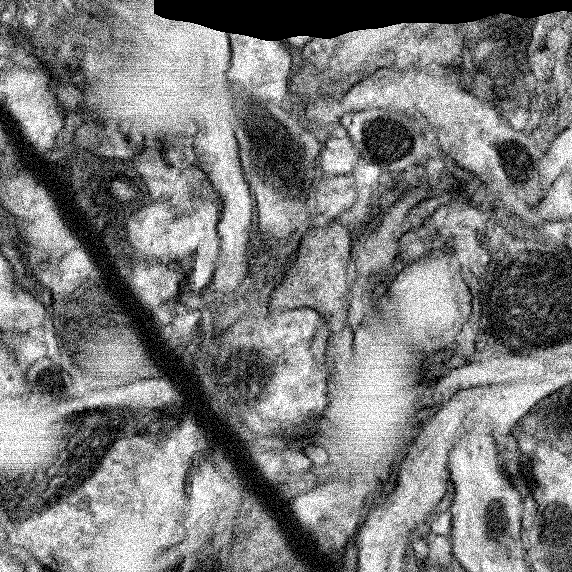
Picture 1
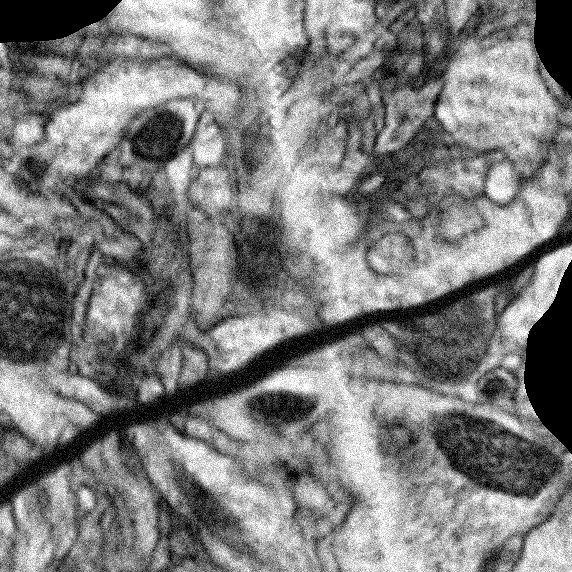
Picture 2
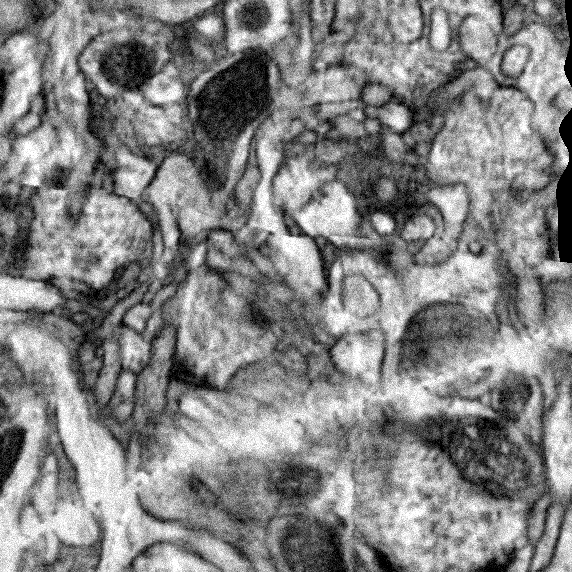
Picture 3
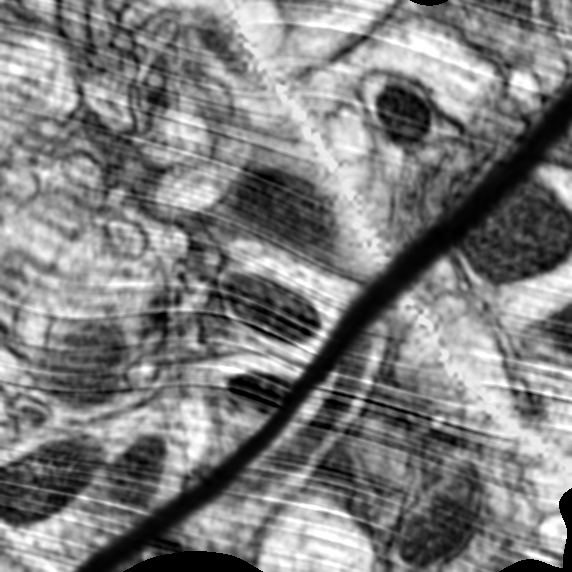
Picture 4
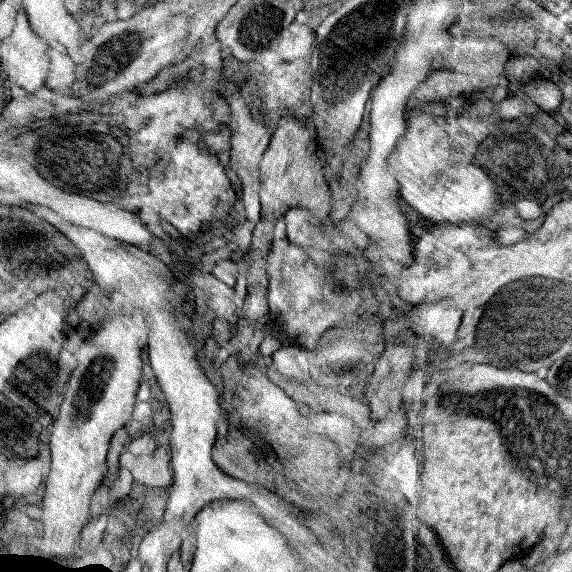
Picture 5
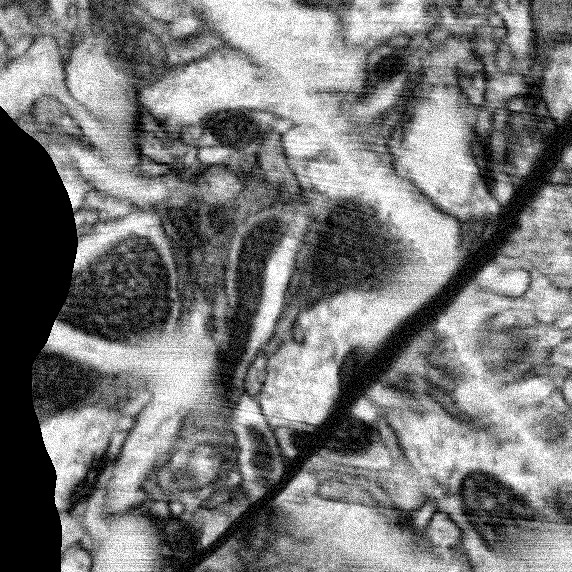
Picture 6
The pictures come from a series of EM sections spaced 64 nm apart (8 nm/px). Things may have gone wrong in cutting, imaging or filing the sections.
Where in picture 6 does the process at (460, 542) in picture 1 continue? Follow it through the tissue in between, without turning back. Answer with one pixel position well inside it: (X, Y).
(154, 435)

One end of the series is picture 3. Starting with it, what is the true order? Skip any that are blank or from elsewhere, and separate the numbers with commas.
3, 5, 1, 2, 4, 6

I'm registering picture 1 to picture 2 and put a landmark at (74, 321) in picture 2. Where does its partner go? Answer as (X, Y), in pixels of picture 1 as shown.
(469, 316)

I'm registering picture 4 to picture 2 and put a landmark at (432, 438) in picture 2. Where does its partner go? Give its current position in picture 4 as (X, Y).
(109, 454)

